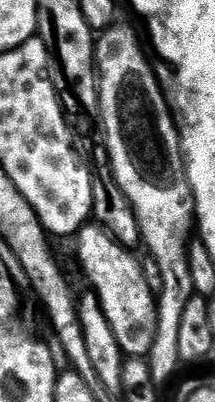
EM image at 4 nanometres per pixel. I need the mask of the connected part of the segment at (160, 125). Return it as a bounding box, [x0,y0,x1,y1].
[95,23,197,383]

